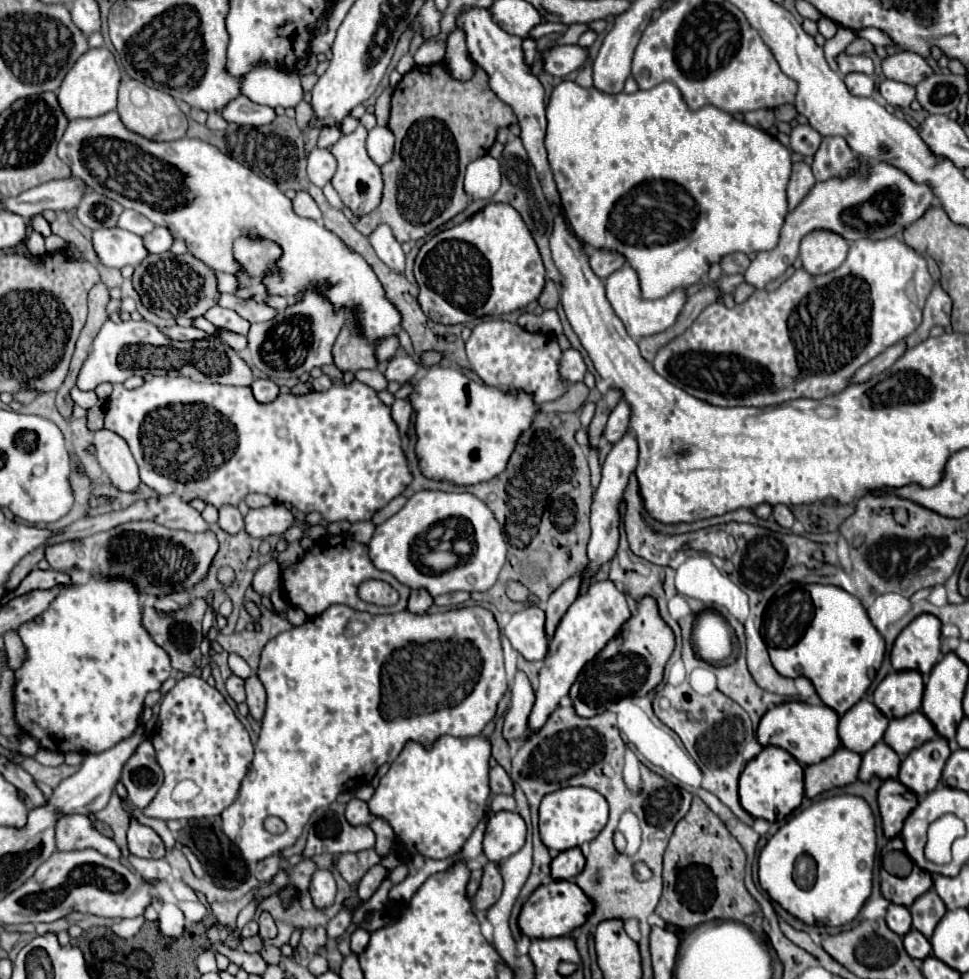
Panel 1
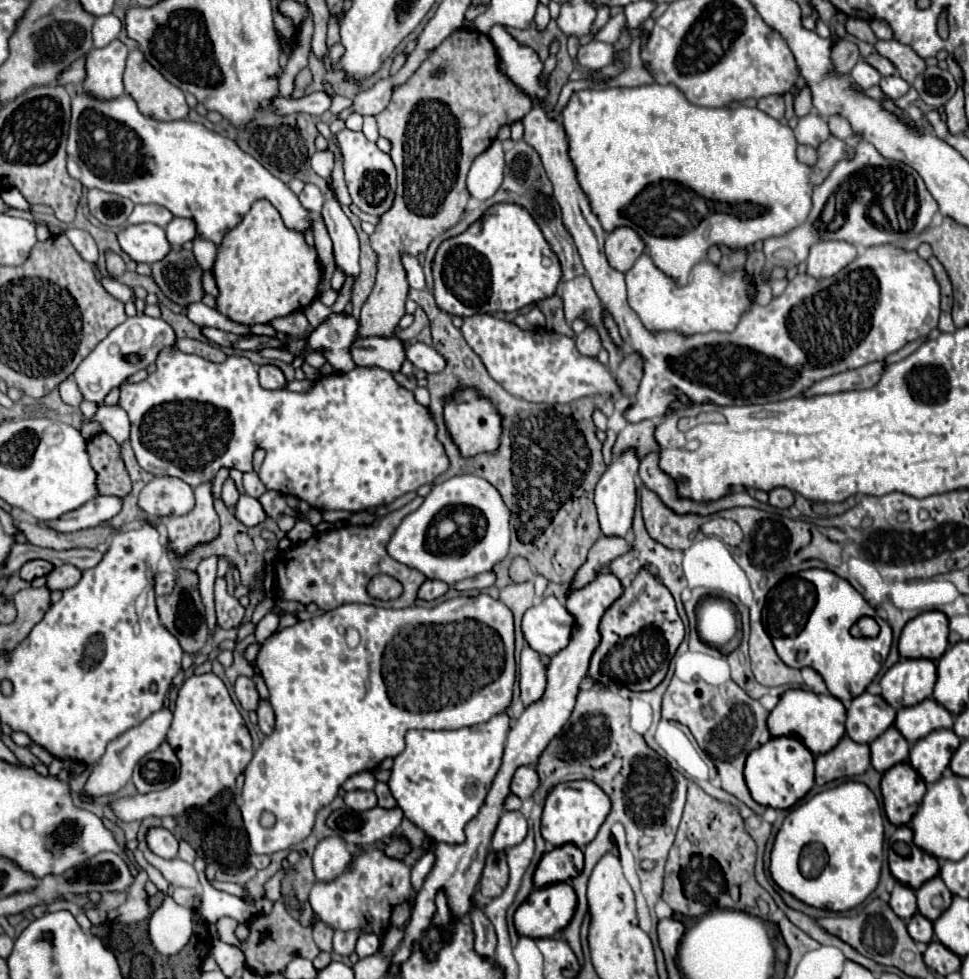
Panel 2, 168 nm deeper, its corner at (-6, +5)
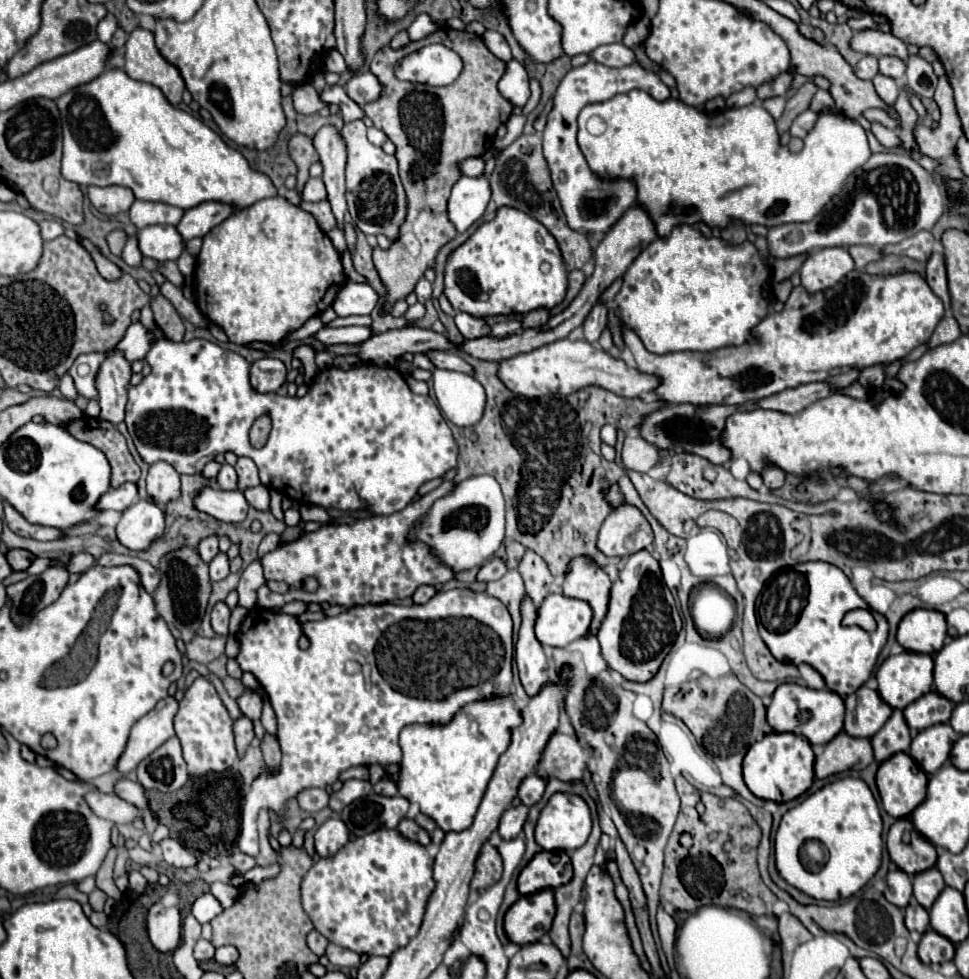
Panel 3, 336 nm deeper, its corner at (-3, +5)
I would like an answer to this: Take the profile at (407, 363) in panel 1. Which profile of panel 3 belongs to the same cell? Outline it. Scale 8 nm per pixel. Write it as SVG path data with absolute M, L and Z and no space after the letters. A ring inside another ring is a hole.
M430 350L426 352L426 356L430 358L430 362L436 366L436 368L442 368L442 370L456 370L456 372L464 372L464 374L470 374L472 368L470 364L466 364L456 352L452 350Z

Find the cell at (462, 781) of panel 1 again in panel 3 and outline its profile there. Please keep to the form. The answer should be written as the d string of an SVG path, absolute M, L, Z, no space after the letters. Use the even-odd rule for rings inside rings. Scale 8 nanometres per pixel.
M492 698L492 700L478 700L466 704L450 724L446 726L426 726L426 724L410 724L400 732L400 772L398 772L398 794L404 796L408 802L416 802L420 812L432 818L438 828L444 832L462 832L466 830L480 806L480 800L486 792L488 780L496 768L498 756L510 744L510 728L522 722L520 712L514 708L512 698Z

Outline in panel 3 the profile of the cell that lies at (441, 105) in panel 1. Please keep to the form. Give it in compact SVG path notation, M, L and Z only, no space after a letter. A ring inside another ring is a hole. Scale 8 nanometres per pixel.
M440 28L424 40L410 42L400 50L386 46L376 52L370 64L370 72L376 74L384 90L376 102L364 106L364 114L378 130L388 136L388 140L394 142L394 156L398 160L400 180L408 200L406 220L400 226L398 238L390 242L388 250L376 246L372 252L374 266L386 288L386 302L382 304L382 312L392 312L394 304L404 300L414 290L414 284L424 276L424 270L434 266L434 258L440 246L456 236L456 228L448 220L446 204L452 186L462 176L460 162L472 156L484 156L488 152L486 130L490 130L492 146L498 126L506 124L512 114L512 104L498 92L498 82L506 72L506 64L486 48L478 34L470 34L466 30ZM436 42L452 48L462 58L464 68L456 82L434 88L426 84L404 82L394 76L394 66L398 60Z

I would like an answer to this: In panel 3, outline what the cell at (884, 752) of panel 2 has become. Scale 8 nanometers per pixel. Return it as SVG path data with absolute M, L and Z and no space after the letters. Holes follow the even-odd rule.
M894 710L888 722L870 740L874 748L874 760L878 764L888 760L896 752L908 752L910 728L906 728L906 720L902 720L902 710Z

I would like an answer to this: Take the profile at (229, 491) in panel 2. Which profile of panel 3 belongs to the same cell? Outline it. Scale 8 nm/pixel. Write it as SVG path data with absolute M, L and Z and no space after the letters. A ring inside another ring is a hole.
M224 464L216 482L222 490L236 490L236 472L234 472L234 468L230 464Z

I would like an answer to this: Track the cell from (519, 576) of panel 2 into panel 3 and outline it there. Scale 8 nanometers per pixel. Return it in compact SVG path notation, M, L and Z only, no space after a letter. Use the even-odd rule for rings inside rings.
M506 542L506 566L508 568L516 568L524 556L526 548L522 548L522 544L514 544L514 542Z

